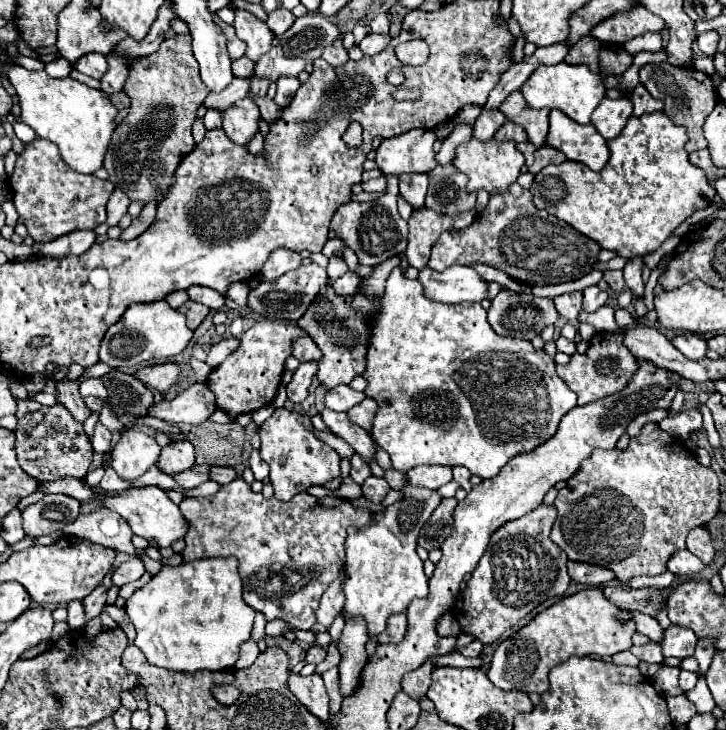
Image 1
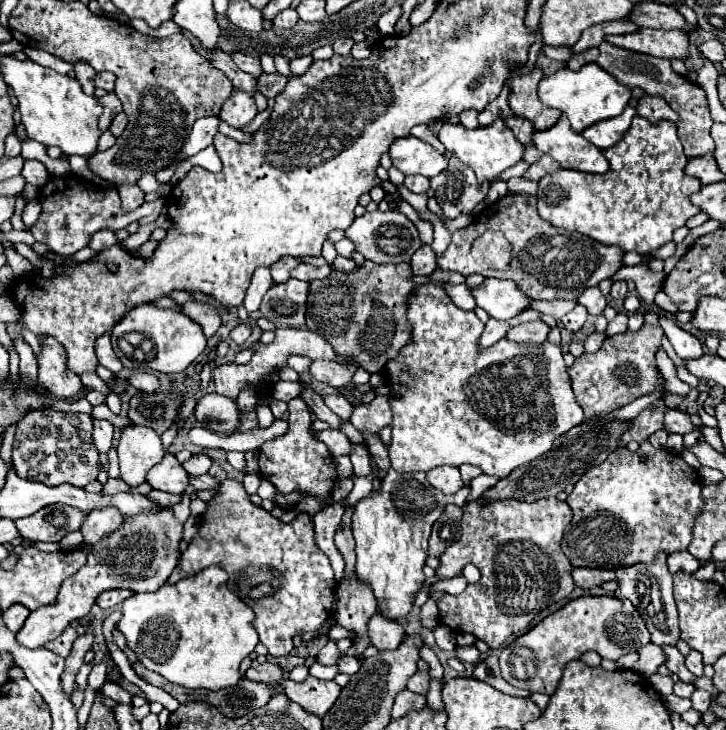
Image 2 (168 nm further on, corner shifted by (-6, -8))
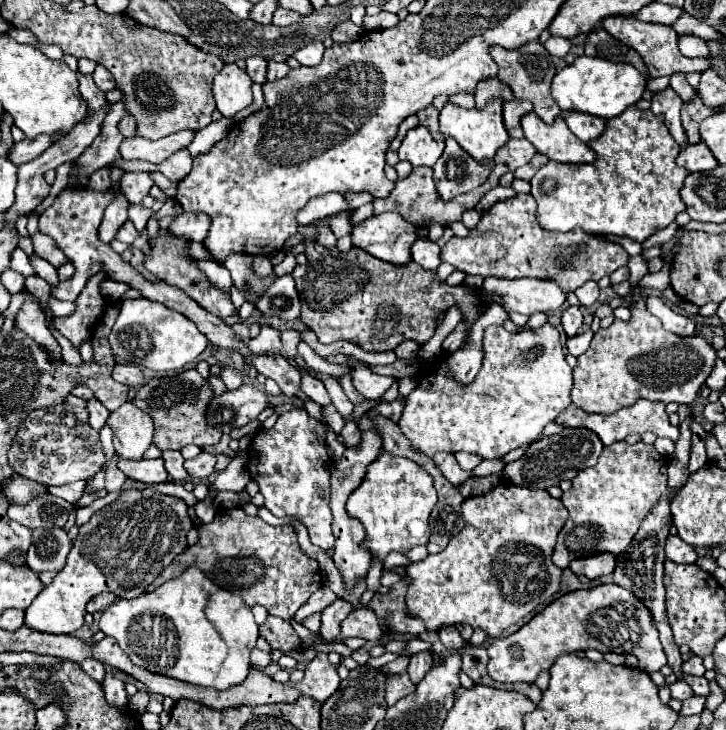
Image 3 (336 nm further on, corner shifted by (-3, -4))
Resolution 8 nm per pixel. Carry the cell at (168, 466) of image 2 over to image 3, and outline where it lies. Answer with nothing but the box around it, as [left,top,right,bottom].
[118,459,166,485]

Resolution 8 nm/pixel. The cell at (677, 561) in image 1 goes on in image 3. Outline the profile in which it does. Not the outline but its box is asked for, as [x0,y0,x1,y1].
[664,535,698,563]

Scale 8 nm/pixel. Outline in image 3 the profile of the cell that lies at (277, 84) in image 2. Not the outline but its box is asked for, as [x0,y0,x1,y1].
[268,61,290,81]

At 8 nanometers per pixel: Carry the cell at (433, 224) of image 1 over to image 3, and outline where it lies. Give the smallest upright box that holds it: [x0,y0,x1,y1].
[412,239,440,269]

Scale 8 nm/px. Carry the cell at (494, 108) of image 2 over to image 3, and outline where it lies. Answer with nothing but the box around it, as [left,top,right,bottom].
[474,77,514,107]

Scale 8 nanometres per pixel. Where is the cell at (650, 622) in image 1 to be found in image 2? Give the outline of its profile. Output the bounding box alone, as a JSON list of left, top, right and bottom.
[663,645,695,683]

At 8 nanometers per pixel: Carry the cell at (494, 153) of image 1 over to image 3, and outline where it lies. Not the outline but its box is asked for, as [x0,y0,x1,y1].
[440,99,510,161]

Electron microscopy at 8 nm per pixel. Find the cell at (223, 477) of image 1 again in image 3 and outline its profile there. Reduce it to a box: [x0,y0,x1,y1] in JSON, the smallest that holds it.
[162,451,188,481]

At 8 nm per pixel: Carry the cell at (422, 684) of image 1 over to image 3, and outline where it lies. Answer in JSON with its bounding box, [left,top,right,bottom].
[408,651,434,683]

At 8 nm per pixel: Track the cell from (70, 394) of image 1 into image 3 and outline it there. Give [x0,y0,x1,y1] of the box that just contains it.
[16,301,60,359]

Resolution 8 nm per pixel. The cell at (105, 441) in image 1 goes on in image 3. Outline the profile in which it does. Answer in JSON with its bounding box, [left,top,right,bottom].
[86,399,108,431]

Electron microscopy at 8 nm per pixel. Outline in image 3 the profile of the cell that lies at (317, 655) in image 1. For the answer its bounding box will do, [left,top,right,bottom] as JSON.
[320,599,352,641]

